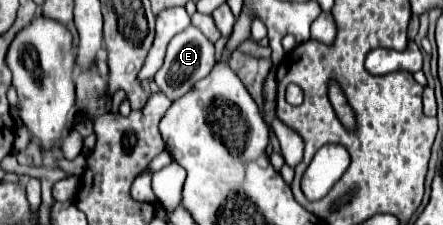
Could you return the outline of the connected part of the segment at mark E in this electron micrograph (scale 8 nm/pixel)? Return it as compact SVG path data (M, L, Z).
M189 26L187 30L179 32L171 38L171 42L167 46L167 52L165 52L163 66L157 70L153 80L169 100L177 100L183 94L187 94L197 80L205 78L213 70L215 64L217 64L217 60L215 60L213 44L209 40L205 40L205 36L201 36L201 32L197 32L197 28Z

